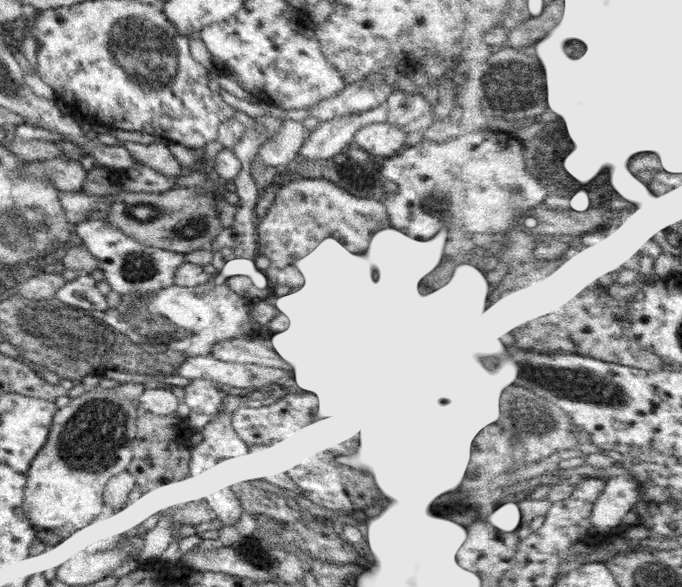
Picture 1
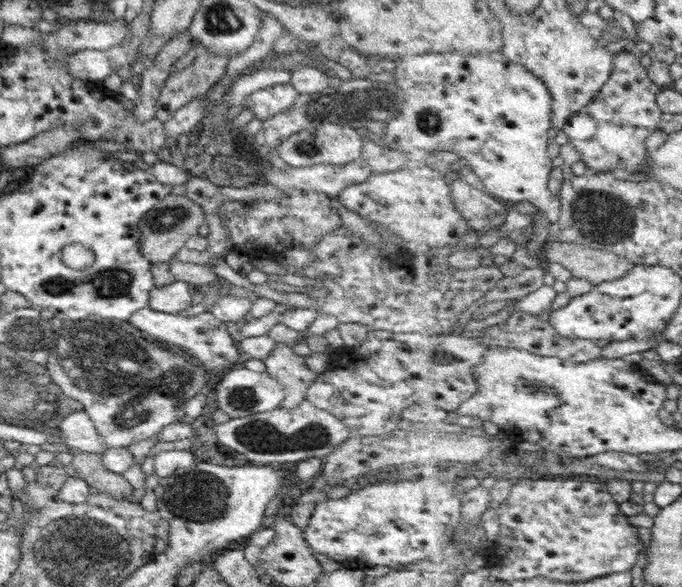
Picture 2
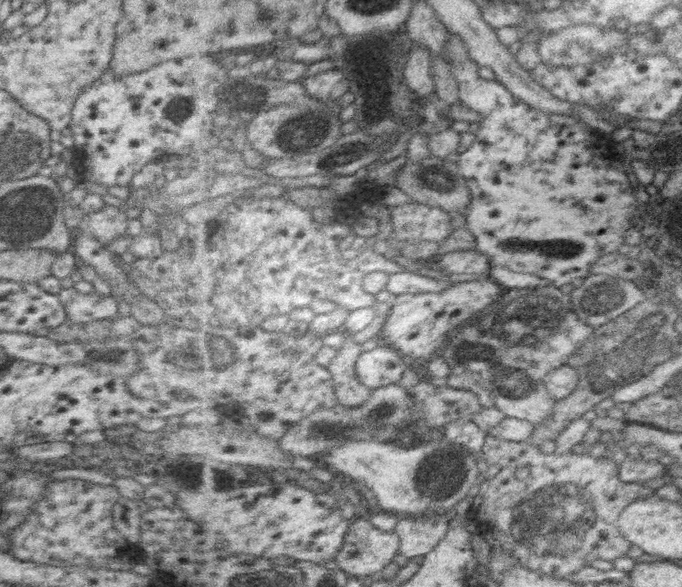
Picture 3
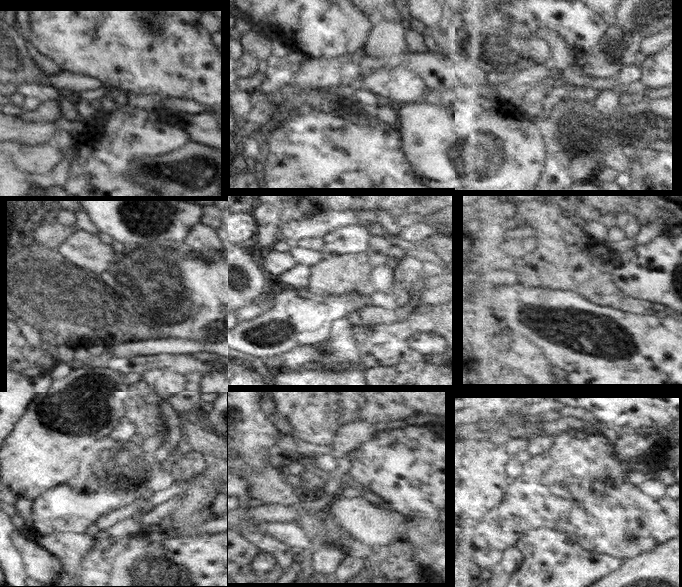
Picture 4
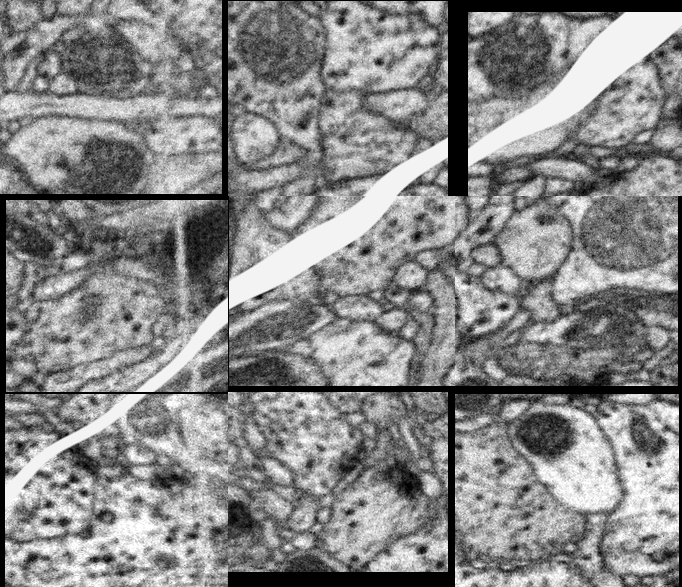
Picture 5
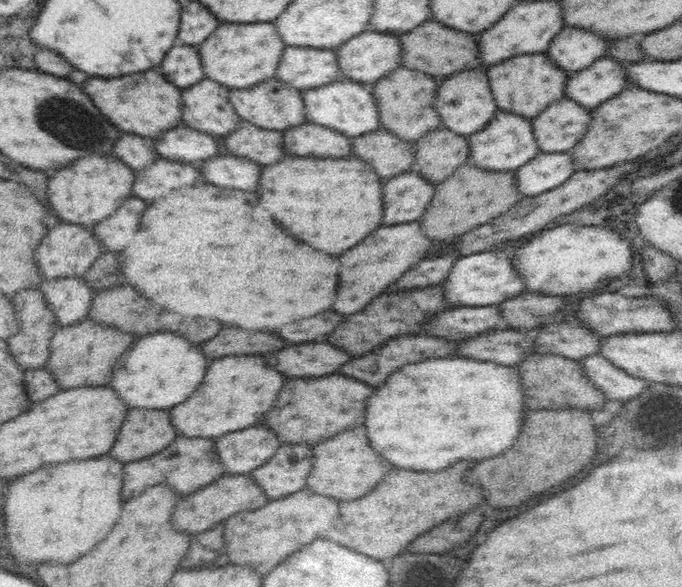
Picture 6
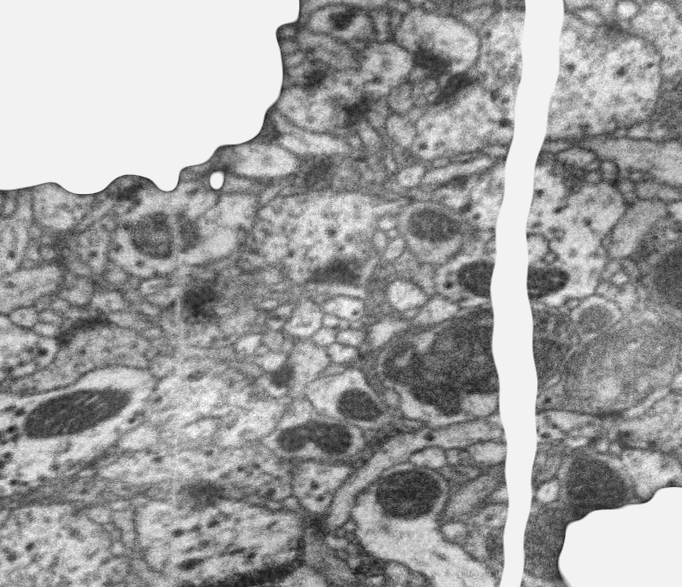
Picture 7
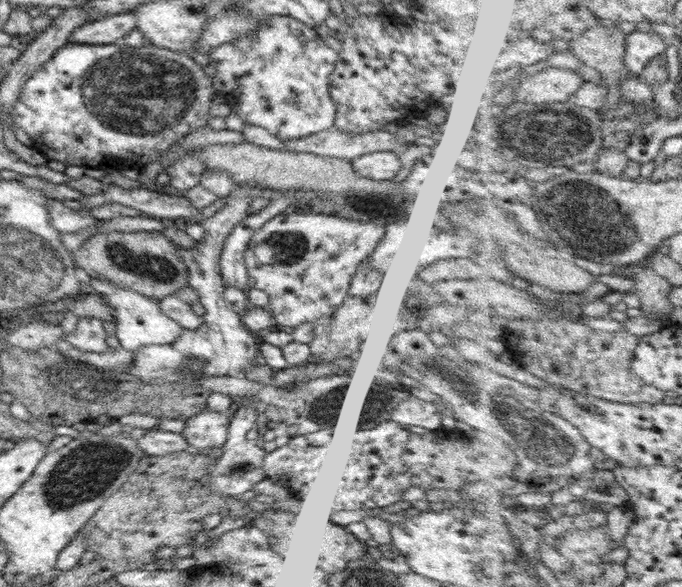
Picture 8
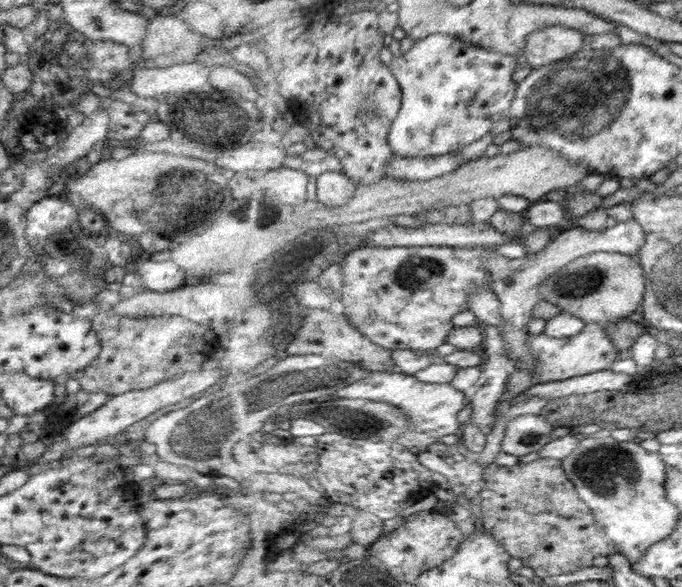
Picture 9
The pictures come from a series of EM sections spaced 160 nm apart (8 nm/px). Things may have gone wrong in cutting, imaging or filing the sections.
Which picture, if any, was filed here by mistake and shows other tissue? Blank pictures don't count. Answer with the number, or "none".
6

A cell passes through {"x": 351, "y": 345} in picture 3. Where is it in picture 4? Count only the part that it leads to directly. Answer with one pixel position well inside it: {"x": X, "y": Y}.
{"x": 338, "y": 274}

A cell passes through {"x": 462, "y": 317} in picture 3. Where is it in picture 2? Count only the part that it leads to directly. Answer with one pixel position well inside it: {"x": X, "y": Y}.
{"x": 201, "y": 336}

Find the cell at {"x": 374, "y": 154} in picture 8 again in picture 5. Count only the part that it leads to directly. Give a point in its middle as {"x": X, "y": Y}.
{"x": 254, "y": 138}

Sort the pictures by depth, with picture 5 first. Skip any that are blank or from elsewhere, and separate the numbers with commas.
5, 9, 8, 1, 4, 7, 2, 3

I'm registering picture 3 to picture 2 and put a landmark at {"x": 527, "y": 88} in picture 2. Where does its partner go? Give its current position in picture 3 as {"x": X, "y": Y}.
{"x": 86, "y": 90}

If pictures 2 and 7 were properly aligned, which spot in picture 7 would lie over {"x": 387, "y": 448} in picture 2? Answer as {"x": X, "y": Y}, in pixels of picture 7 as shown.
{"x": 219, "y": 464}

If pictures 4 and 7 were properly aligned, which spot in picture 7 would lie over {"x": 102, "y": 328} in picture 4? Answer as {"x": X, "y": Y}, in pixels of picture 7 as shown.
{"x": 577, "y": 396}

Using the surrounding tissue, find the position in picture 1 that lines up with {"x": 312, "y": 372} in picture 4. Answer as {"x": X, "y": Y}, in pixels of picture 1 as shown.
{"x": 301, "y": 408}

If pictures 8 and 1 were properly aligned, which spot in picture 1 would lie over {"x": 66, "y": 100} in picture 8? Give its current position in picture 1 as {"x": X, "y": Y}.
{"x": 87, "y": 54}

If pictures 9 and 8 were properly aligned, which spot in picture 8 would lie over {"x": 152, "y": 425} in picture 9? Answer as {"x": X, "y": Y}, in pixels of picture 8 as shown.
{"x": 588, "y": 435}

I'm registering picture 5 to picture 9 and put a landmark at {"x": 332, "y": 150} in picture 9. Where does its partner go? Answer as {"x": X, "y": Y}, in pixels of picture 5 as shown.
{"x": 244, "y": 91}

